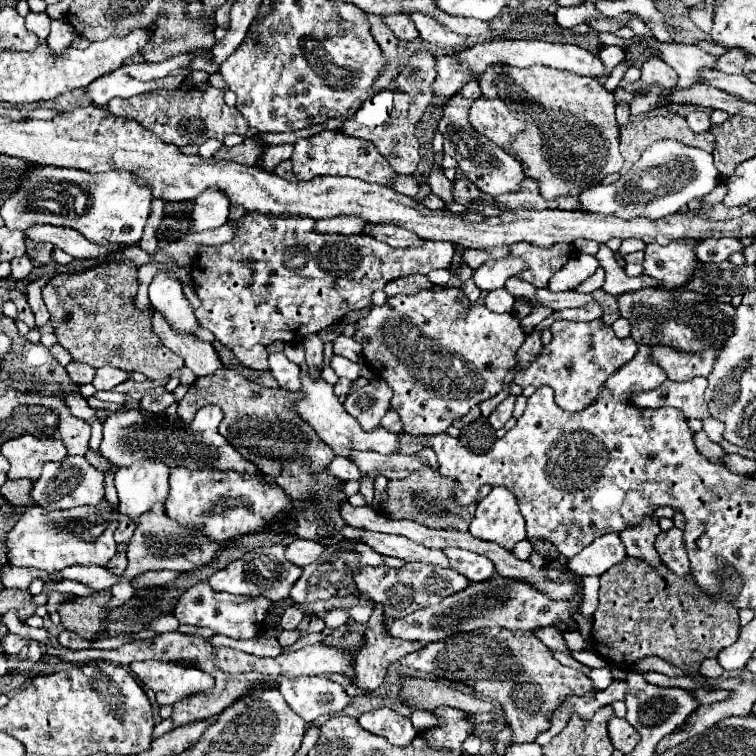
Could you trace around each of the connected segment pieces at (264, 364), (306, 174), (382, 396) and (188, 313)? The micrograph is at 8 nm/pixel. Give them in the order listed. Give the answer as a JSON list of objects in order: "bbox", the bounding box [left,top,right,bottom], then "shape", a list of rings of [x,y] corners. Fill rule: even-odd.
[{"bbox":[232,346,270,370],"shape":[[[254,346],[254,348],[234,348],[232,350],[236,360],[248,368],[256,370],[270,370],[268,364],[268,352],[264,346]]]},{"bbox":[290,130,394,188],"shape":[[[330,130],[318,132],[310,138],[300,138],[294,144],[294,154],[290,160],[292,160],[292,170],[296,174],[296,180],[312,180],[316,176],[352,176],[364,182],[376,182],[386,188],[390,188],[394,180],[392,166],[372,142],[350,138]]]},{"bbox":[344,378,392,430],"shape":[[[382,378],[372,380],[370,384],[356,390],[356,394],[348,394],[344,400],[344,408],[350,416],[358,420],[364,430],[374,430],[380,424],[380,418],[390,408],[392,388]]]},{"bbox":[148,272,198,332],"shape":[[[158,272],[148,288],[150,292],[150,302],[156,310],[160,310],[172,326],[180,332],[190,332],[198,328],[194,312],[188,304],[188,300],[182,294],[182,284],[168,272]]]}]

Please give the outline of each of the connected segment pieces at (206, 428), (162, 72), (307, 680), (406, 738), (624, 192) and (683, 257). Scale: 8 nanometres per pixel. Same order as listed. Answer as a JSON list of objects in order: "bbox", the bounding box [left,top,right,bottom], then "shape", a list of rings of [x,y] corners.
[{"bbox":[100,406,264,478],"shape":[[[204,406],[198,410],[194,422],[184,426],[180,418],[172,418],[166,414],[150,414],[144,416],[138,410],[122,410],[110,414],[104,422],[104,438],[100,446],[100,454],[110,460],[114,466],[130,466],[148,458],[160,458],[166,466],[188,466],[190,470],[212,466],[214,470],[242,470],[242,474],[254,474],[264,478],[252,462],[244,460],[220,434],[220,408]]]},{"bbox":[86,54,192,106],"shape":[[[178,54],[172,58],[166,58],[164,62],[156,62],[156,64],[128,64],[122,68],[116,68],[112,72],[108,72],[104,78],[98,78],[96,82],[92,82],[86,90],[88,90],[88,100],[92,100],[96,106],[106,106],[112,98],[122,96],[122,98],[130,98],[136,94],[144,94],[156,88],[164,88],[164,90],[176,90],[192,72],[190,68],[192,64],[192,54]]]},{"bbox":[280,676,352,722],"shape":[[[304,676],[296,680],[284,678],[284,682],[280,682],[280,692],[284,694],[288,706],[306,722],[340,712],[352,702],[340,684],[328,680],[326,676]]]},{"bbox":[358,708,418,746],"shape":[[[378,708],[378,710],[366,712],[358,718],[358,722],[364,730],[376,736],[384,736],[394,746],[408,746],[418,734],[408,718],[396,714],[390,708]]]},{"bbox":[580,142,720,220],"shape":[[[656,142],[644,150],[642,158],[632,166],[632,170],[614,184],[600,184],[592,190],[580,194],[582,212],[590,214],[608,214],[622,220],[632,218],[662,218],[674,214],[682,204],[688,204],[694,198],[710,194],[718,182],[720,172],[712,164],[712,154],[696,150],[682,142]]]},{"bbox":[644,240,702,290],"shape":[[[674,240],[668,246],[648,244],[644,274],[660,282],[662,290],[678,290],[688,278],[700,270],[702,262],[694,254],[694,240]]]}]

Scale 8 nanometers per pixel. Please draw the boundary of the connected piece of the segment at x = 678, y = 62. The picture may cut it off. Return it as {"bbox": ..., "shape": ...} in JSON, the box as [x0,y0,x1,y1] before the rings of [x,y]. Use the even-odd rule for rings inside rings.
{"bbox":[656,42,716,90],"shape":[[[656,42],[656,50],[662,52],[662,58],[668,66],[672,66],[678,76],[680,82],[676,82],[674,88],[670,90],[686,90],[694,84],[702,84],[704,80],[700,78],[700,70],[704,68],[714,68],[716,58],[712,54],[706,54],[702,48],[698,46],[686,46],[686,44],[666,44],[666,42]]]}

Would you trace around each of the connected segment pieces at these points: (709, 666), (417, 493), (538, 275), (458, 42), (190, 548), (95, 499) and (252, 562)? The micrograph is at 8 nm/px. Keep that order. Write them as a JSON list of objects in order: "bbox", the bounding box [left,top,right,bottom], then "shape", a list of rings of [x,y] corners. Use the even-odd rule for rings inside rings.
[{"bbox":[699,658,724,680],"shape":[[[709,658],[702,662],[699,672],[708,680],[714,680],[714,678],[720,678],[724,670],[718,666],[715,658]]]},{"bbox":[382,467,474,532],"shape":[[[431,467],[412,472],[404,480],[388,480],[388,488],[386,488],[388,500],[384,504],[382,514],[394,520],[402,520],[402,518],[414,520],[428,528],[468,532],[468,526],[474,518],[474,508],[468,510],[468,508],[456,506],[456,502],[452,502],[452,496],[448,496],[450,488],[452,488],[452,482],[448,482],[448,478],[440,478],[440,474],[436,474],[436,470],[432,470]]]},{"bbox":[510,242,574,288],"shape":[[[524,242],[510,246],[512,256],[520,256],[524,262],[528,262],[528,270],[520,272],[518,278],[530,282],[536,288],[546,288],[548,280],[556,274],[556,270],[560,270],[560,266],[564,266],[564,262],[568,262],[572,252],[574,246],[552,246],[552,250],[544,250],[540,246],[524,246]]]},{"bbox":[408,12,466,48],"shape":[[[412,12],[412,14],[408,14],[408,18],[416,24],[416,30],[418,30],[420,38],[424,38],[430,44],[436,44],[440,48],[464,48],[466,46],[464,36],[458,36],[456,32],[448,30],[448,26],[440,24],[432,16]]]},{"bbox":[106,502,220,611],"shape":[[[158,502],[146,514],[140,516],[134,536],[128,544],[128,568],[124,570],[121,580],[110,590],[111,598],[106,606],[111,611],[130,600],[134,594],[130,580],[136,578],[138,574],[144,574],[148,570],[162,570],[162,568],[188,572],[188,570],[210,564],[218,552],[220,550],[216,550],[216,546],[212,546],[212,542],[208,542],[208,538],[200,538],[200,534],[196,534],[196,530],[184,530],[184,528],[176,526],[176,522],[172,522],[164,514],[163,504]]]},{"bbox":[32,456,104,512],"shape":[[[66,456],[60,462],[48,462],[42,468],[42,476],[32,488],[32,500],[36,506],[44,508],[46,512],[52,510],[66,510],[76,506],[96,506],[104,498],[104,474],[94,468],[84,456]]]},{"bbox":[208,544,302,600],"shape":[[[274,544],[274,546],[260,546],[256,550],[246,552],[242,558],[230,562],[224,570],[218,570],[208,582],[216,586],[220,592],[230,594],[248,594],[248,596],[264,596],[268,600],[284,600],[290,594],[290,588],[296,584],[296,580],[302,576],[302,568],[294,566],[284,556],[286,546]]]}]

